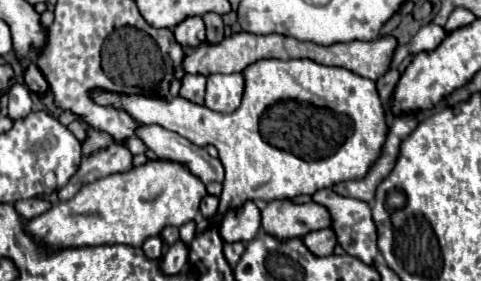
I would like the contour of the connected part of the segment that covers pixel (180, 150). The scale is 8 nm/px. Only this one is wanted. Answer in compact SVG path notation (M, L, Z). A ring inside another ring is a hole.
M138 124L134 130L136 138L140 138L156 156L172 158L172 162L184 162L192 174L200 174L204 184L222 182L224 168L218 158L212 158L206 148L192 144L176 132L170 132L156 124Z

